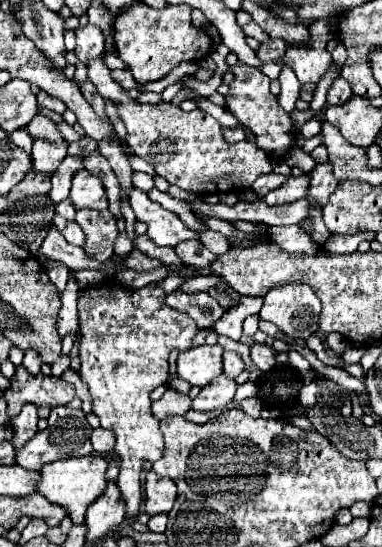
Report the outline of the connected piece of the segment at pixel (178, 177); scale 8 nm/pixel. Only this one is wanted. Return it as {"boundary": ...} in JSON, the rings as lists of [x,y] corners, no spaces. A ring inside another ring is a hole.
{"boundary":[[[101,58],[91,60],[87,64],[89,80],[95,84],[97,92],[103,98],[109,98],[119,104],[119,116],[127,128],[127,144],[133,152],[149,162],[159,176],[163,176],[169,184],[175,184],[187,192],[195,192],[197,196],[221,194],[221,192],[241,192],[253,186],[253,182],[261,174],[271,172],[269,158],[265,150],[255,144],[243,142],[227,142],[223,138],[223,128],[213,116],[203,110],[183,112],[173,102],[161,102],[155,106],[137,104],[131,100],[125,90],[109,76],[109,68],[101,62]]]}

